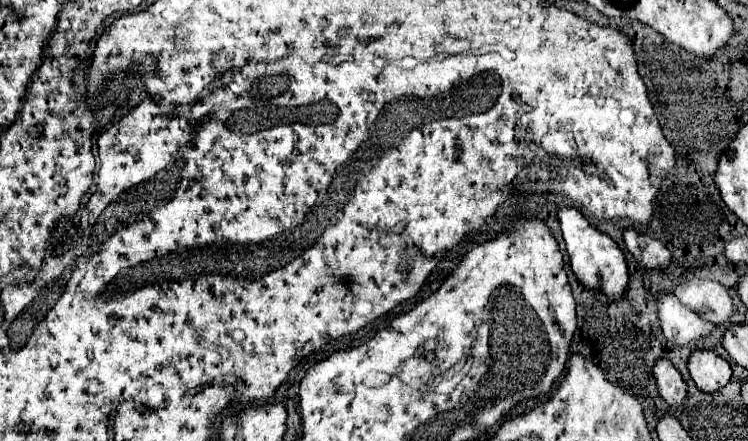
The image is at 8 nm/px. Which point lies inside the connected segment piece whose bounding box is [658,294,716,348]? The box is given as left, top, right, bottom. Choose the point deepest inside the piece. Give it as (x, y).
(682, 327)

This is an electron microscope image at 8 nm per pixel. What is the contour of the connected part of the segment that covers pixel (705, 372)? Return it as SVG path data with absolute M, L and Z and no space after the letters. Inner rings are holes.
M696 350L690 356L688 370L690 370L690 376L696 382L696 386L708 394L718 392L732 378L730 364L724 358L720 358L718 354L706 352L706 350Z

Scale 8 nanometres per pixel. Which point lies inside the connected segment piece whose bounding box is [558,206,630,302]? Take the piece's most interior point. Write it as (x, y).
(599, 265)

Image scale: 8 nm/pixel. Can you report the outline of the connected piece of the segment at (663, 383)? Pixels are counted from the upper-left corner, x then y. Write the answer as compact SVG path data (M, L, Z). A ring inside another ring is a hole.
M658 360L654 366L654 378L658 384L660 396L670 406L682 406L688 400L688 386L682 380L680 372L672 366L670 360Z

